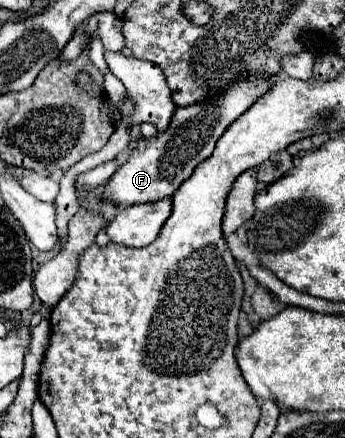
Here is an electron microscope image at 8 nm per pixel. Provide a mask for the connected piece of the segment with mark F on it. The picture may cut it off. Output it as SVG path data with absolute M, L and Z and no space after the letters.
M241 81L237 85L229 85L225 95L213 101L203 101L191 107L177 107L173 121L165 133L159 133L153 139L139 139L137 149L133 149L129 161L121 165L113 177L105 183L103 197L113 201L119 209L131 207L137 203L151 203L165 197L171 197L183 181L191 177L195 167L207 159L217 139L223 131L233 123L241 113L245 113L257 97L261 97L269 87L269 81Z

